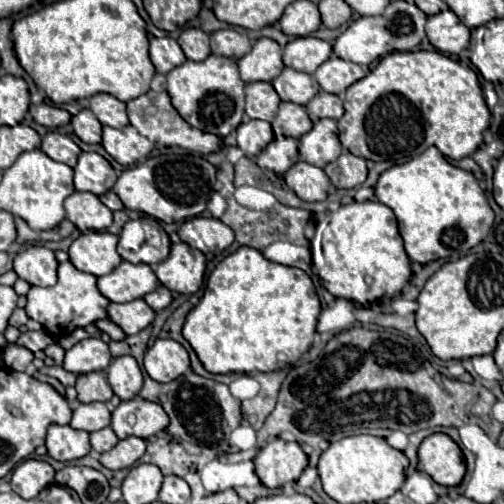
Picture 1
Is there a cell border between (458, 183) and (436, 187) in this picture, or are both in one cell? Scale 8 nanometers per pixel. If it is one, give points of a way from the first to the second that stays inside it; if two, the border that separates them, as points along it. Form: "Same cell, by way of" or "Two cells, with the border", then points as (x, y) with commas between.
Same cell, by way of (447, 181)

